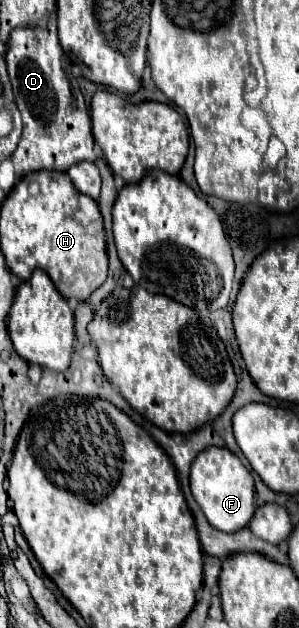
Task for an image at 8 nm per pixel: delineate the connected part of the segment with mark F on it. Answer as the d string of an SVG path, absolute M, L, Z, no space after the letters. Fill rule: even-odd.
M209 447L201 451L191 463L191 493L205 513L207 521L223 531L235 533L243 529L255 513L255 483L247 467L227 449L227 447Z

